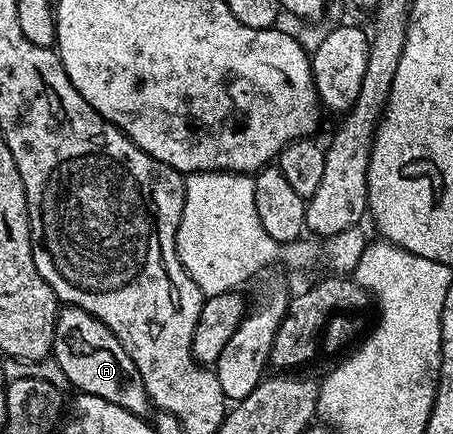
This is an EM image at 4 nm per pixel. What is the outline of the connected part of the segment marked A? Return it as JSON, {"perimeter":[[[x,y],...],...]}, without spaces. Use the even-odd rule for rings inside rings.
{"perimeter":[[[64,305],[57,308],[52,340],[51,360],[66,375],[68,385],[76,388],[77,394],[98,395],[106,403],[114,403],[135,417],[149,416],[148,392],[122,343],[94,315],[82,311],[77,305]]]}

